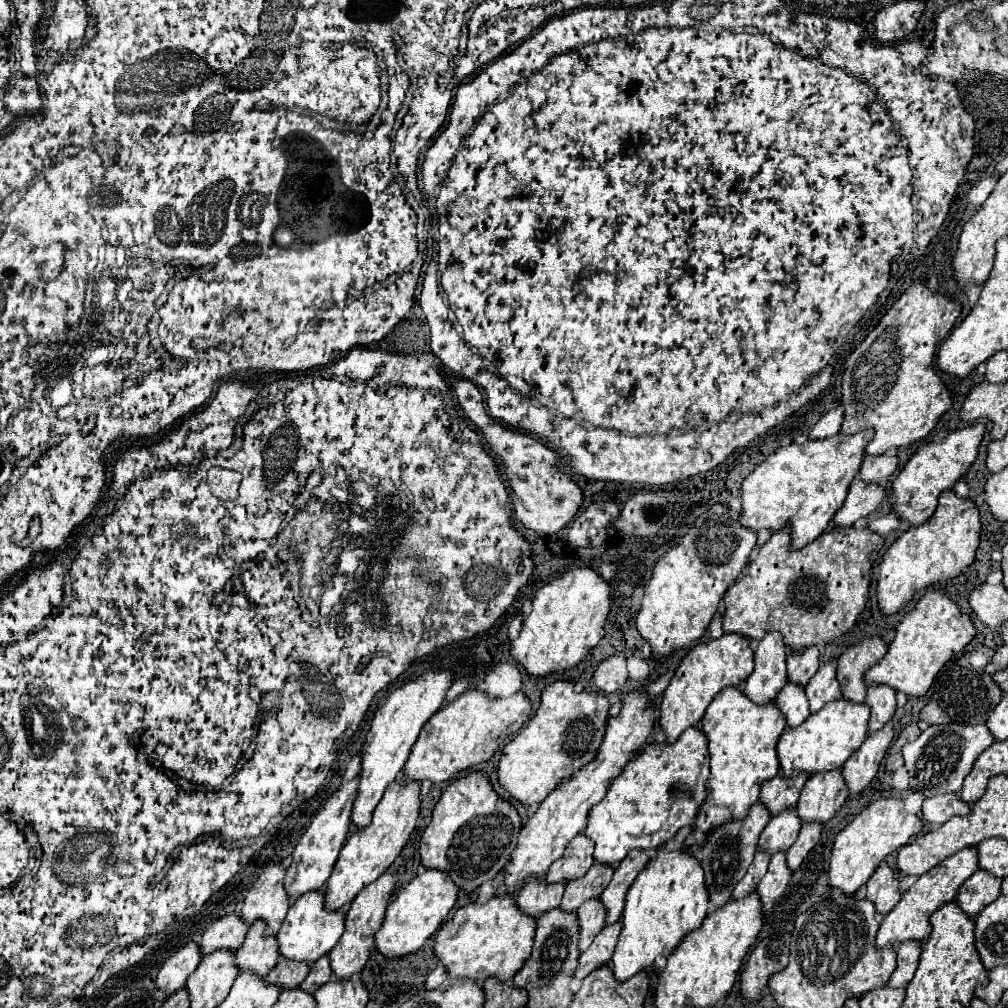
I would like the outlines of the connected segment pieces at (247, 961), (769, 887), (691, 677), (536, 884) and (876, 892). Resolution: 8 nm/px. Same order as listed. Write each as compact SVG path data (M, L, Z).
M254 922L246 934L244 944L236 950L234 964L238 970L252 970L258 978L264 978L278 960L278 942L274 936L264 938L264 922Z
M774 854L770 858L770 864L768 864L768 872L766 876L760 880L756 892L762 900L762 904L768 904L768 902L776 902L786 886L788 886L788 880L790 880L790 870L786 866L786 856L784 854Z
M724 634L718 640L696 644L684 656L674 672L674 680L670 680L666 692L660 698L660 728L666 734L666 742L674 744L684 730L698 726L706 708L720 690L726 686L740 686L752 674L752 658L754 654L750 650L750 642L740 634Z
M528 880L528 884L520 890L516 904L530 918L540 918L544 912L560 906L564 888L566 888L564 882L548 886L544 880Z
M886 862L878 866L874 876L868 880L866 898L874 902L878 914L888 914L900 902L900 880L888 868Z

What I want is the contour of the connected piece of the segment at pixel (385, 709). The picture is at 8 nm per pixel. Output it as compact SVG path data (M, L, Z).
M430 670L430 672L422 674L420 678L406 682L404 686L394 690L388 696L386 704L376 710L372 726L366 736L366 742L362 746L360 784L358 784L358 792L356 792L354 804L352 804L350 820L356 830L366 828L372 822L372 812L374 812L376 804L380 802L384 790L402 772L422 726L442 706L442 700L450 686L452 686L452 674L448 670L436 670L436 672Z

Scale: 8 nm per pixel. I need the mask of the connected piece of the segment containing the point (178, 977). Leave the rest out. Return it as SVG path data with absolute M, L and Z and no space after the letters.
M188 942L162 964L156 976L156 990L164 992L164 1000L186 986L188 976L198 968L200 960L200 946L196 942Z

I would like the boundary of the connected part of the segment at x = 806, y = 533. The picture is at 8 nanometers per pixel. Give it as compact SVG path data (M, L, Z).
M864 430L852 436L836 434L826 440L808 440L800 446L790 444L786 448L778 448L742 482L740 524L756 532L778 532L790 526L792 550L810 544L828 528L832 516L842 506L872 436L872 430Z

